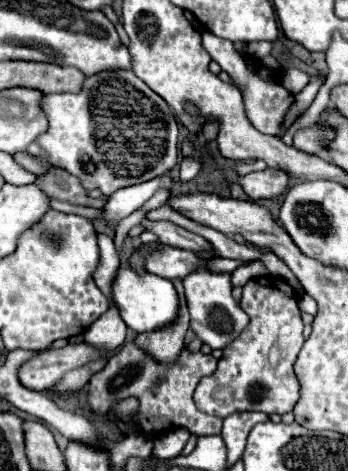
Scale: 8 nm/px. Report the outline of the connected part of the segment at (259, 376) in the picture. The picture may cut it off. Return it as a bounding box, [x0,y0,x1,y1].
[196,280,304,418]

